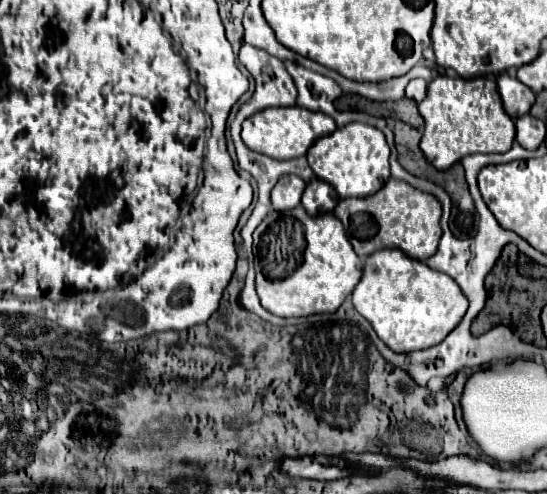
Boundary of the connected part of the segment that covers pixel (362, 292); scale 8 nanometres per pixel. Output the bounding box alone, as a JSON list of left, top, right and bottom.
[352,249,468,353]

